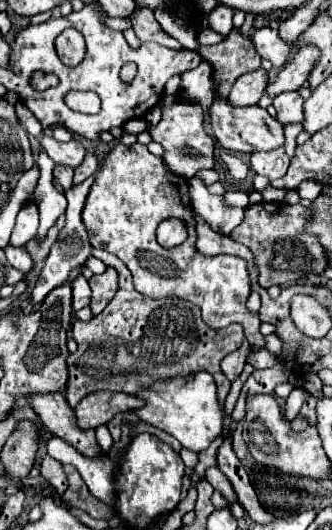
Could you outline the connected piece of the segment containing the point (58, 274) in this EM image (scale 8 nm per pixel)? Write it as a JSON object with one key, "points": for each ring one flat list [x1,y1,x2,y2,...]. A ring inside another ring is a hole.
{"points":[[89,177,89,179,85,179,83,183,71,187,69,191,65,191,65,197,67,197,67,211,65,211,67,223,65,223,65,227,61,229,59,239,57,239,55,245,51,247,51,253,49,253,49,257,47,257,47,261,45,261,45,267,43,267,43,271,41,271,41,275,39,275,37,283,35,283,35,287,33,287,33,291,31,291,31,303,33,303,33,305,39,305,39,303,49,295,49,291,53,291,57,285,63,285,63,283,69,279,71,269,79,269,79,267,87,261,87,257,91,255,91,243,89,243,89,237,87,237,87,229,85,229,85,225,83,225,83,221,81,221,81,211,83,211,83,207,85,207,85,199,87,199,87,195,89,195,91,185,93,185,93,177]]}

